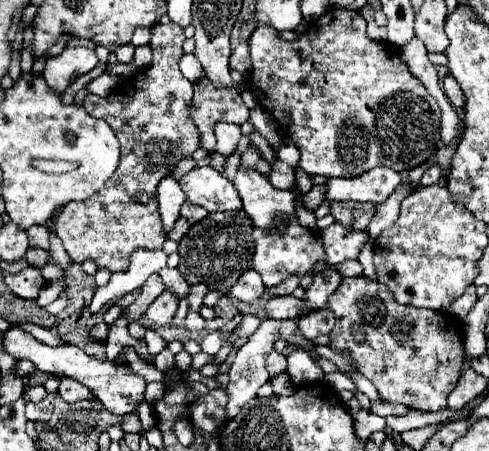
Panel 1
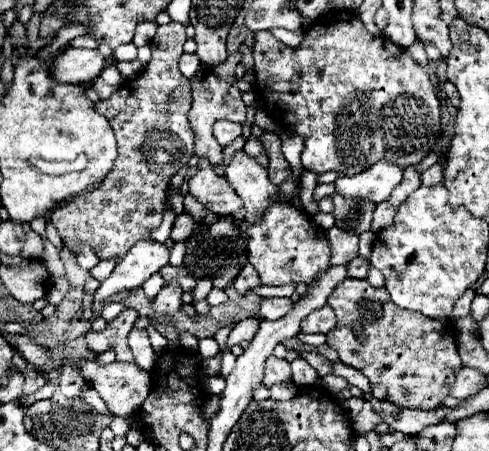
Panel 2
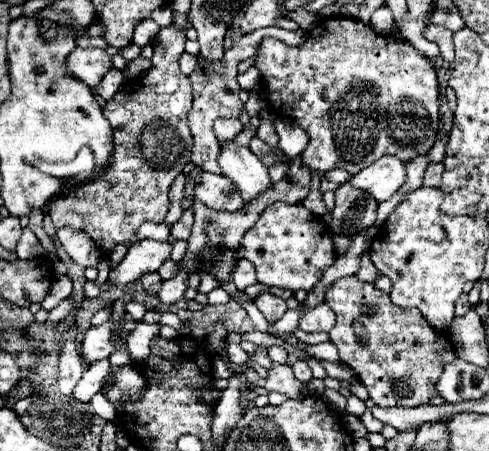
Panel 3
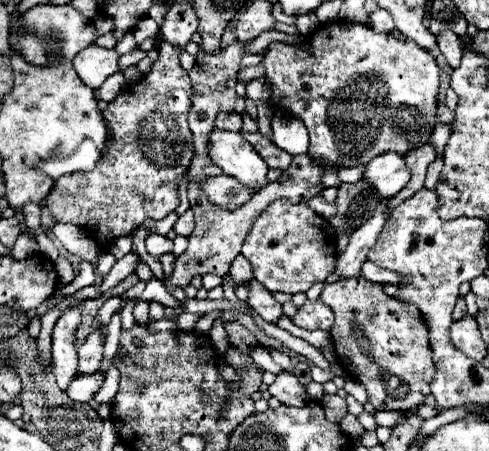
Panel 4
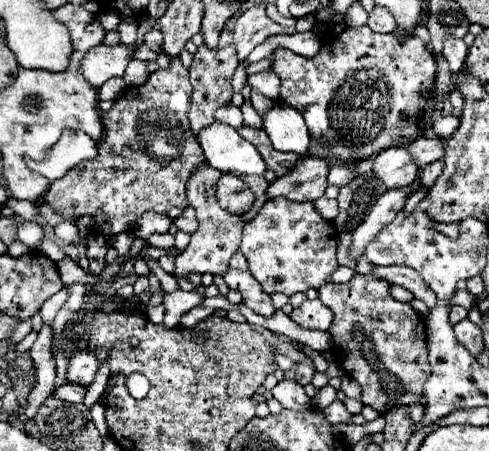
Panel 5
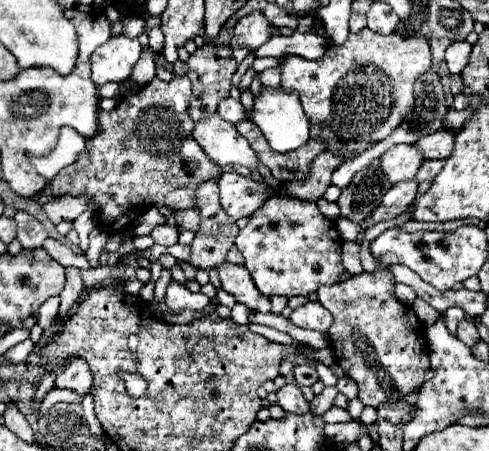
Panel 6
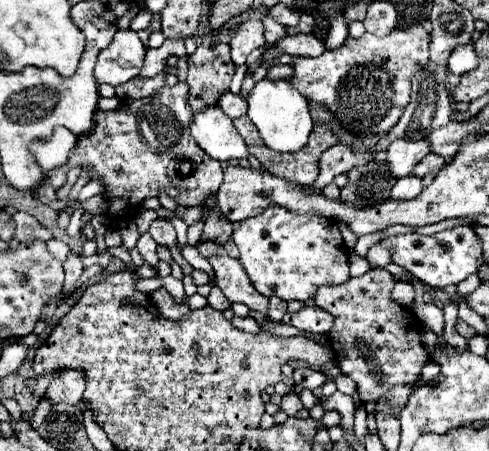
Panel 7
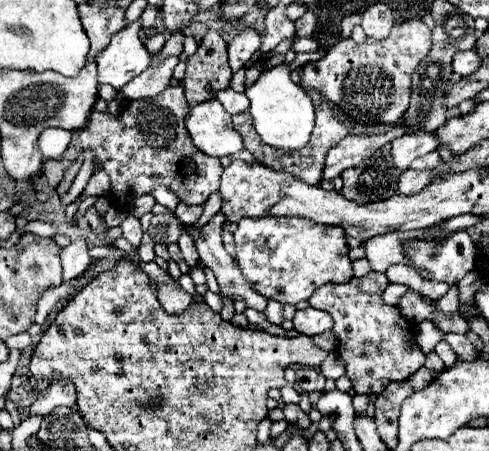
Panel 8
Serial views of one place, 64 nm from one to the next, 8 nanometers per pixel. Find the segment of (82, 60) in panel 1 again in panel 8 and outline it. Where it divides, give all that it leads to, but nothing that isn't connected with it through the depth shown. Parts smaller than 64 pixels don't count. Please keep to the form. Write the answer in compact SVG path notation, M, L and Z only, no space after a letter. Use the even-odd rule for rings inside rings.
M140 20L128 24L122 32L112 36L110 46L98 52L96 62L100 84L110 84L116 90L120 90L134 76L148 68L150 54L138 38L140 28L142 28Z

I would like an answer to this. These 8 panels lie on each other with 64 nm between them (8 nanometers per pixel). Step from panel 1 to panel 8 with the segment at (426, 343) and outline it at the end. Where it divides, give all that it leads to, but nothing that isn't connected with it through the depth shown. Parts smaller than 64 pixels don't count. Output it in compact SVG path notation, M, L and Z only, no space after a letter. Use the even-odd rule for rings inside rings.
M370 272L364 278L352 278L344 284L328 284L310 296L310 306L328 312L334 318L338 336L338 356L346 362L346 376L358 394L380 394L386 384L406 380L424 366L424 352L416 344L416 326L400 316L396 306L382 302L382 292L388 278L380 272Z

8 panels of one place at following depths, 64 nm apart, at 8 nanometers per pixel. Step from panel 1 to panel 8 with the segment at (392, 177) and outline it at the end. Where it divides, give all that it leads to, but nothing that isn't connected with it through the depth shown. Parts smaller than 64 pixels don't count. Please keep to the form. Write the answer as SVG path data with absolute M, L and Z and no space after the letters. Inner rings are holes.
M418 130L418 132L412 132L412 134L404 134L404 136L396 138L396 140L392 140L394 164L400 170L406 170L412 160L436 150L438 144L440 142L436 140L436 134L432 134L432 132Z

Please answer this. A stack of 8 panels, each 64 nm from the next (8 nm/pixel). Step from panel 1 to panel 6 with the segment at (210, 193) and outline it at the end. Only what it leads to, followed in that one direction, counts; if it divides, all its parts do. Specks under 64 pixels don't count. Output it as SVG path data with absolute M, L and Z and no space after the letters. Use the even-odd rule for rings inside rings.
M224 172L220 182L220 204L234 220L244 216L252 216L270 196L284 194L278 186L266 188L266 180L256 182L250 176L242 176L238 172Z

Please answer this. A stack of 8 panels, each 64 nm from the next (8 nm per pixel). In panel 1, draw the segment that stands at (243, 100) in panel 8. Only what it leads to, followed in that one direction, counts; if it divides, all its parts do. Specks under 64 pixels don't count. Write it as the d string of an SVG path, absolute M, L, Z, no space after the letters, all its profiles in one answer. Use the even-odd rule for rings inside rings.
M228 122L216 124L214 134L216 134L216 140L218 140L218 154L230 154L238 146L238 140L242 136L240 126L228 124Z

